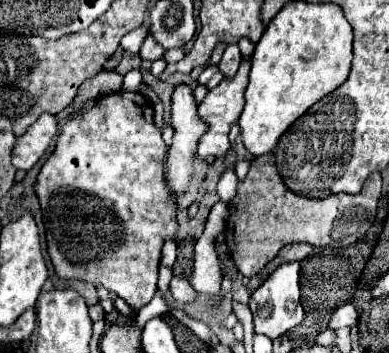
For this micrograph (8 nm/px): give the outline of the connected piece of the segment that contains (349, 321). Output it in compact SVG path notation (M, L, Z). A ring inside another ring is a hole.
M351 302L339 306L329 320L331 328L355 328L357 324L359 324L359 312Z

